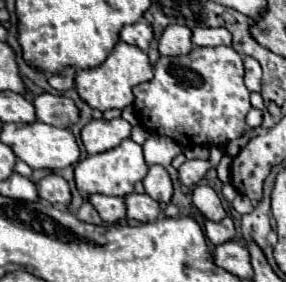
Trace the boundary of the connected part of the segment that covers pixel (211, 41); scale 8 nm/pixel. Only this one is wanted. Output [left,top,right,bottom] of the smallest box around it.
[192,27,232,47]

